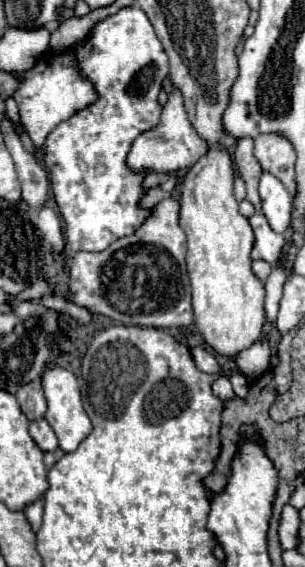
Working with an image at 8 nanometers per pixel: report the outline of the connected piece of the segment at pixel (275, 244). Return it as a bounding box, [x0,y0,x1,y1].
[250,213,286,263]

